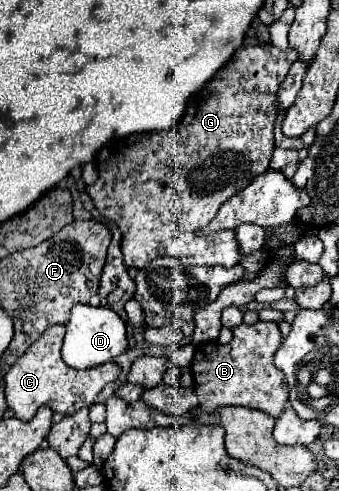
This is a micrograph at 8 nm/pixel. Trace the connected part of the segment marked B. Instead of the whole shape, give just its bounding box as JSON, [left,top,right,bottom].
[191,322,289,418]

